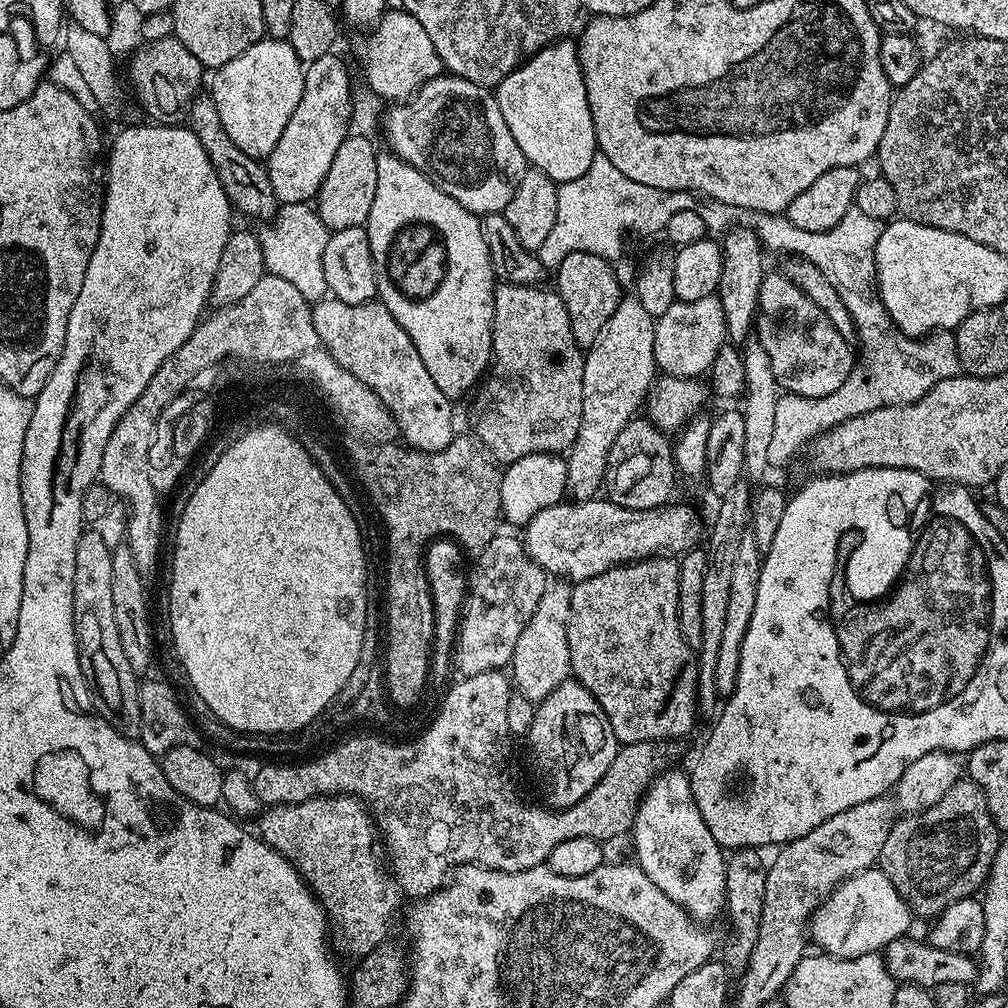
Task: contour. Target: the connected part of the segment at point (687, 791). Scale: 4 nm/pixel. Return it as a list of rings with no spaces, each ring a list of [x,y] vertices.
[[[665,770],[652,781],[636,807],[636,820],[632,823],[630,837],[636,847],[635,863],[678,906],[688,911],[697,922],[712,922],[725,911],[724,866],[725,849],[710,834],[710,826],[702,818],[694,802],[692,782],[687,775]]]

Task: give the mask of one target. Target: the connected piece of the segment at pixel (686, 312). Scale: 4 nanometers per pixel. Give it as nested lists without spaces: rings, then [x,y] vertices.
[[[719,295],[707,296],[706,298],[698,298],[698,302],[690,302],[689,304],[685,300],[676,300],[672,302],[672,305],[665,310],[661,316],[655,317],[656,329],[654,330],[654,358],[656,359],[656,367],[665,376],[679,376],[685,378],[700,378],[707,373],[708,368],[714,362],[714,358],[718,354],[718,350],[726,342],[728,331],[726,330],[726,318],[722,314],[722,302]]]

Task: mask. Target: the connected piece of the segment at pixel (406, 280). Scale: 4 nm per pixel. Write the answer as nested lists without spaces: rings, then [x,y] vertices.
[[[380,154],[377,155],[376,161],[378,162],[378,190],[374,190],[374,206],[370,206],[366,227],[370,254],[374,258],[376,295],[379,303],[384,304],[386,310],[390,310],[390,314],[394,314],[398,326],[402,326],[402,330],[406,330],[406,334],[410,334],[410,338],[422,358],[422,363],[426,366],[426,371],[430,374],[430,378],[434,378],[434,383],[438,385],[438,390],[442,390],[442,394],[446,394],[449,398],[457,398],[456,396],[462,395],[463,392],[470,391],[469,393],[471,393],[481,383],[482,377],[490,368],[492,319],[494,318],[494,298],[498,283],[497,275],[492,271],[492,259],[488,253],[486,238],[483,230],[480,229],[481,217],[477,216],[475,212],[466,210],[458,202],[454,202],[454,198],[450,198],[450,194],[438,190],[438,186],[434,186],[434,182],[427,180],[421,172],[414,170],[414,166],[410,166],[405,160],[400,160],[391,154],[385,154],[385,156]]]

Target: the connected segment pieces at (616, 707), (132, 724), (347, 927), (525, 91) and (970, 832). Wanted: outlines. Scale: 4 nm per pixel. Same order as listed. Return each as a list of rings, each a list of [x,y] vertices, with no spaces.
[[[661,554],[649,556],[646,560],[634,560],[630,564],[619,564],[616,568],[606,570],[594,578],[579,581],[572,589],[570,598],[570,618],[568,619],[568,641],[570,642],[571,675],[594,694],[594,698],[602,706],[610,726],[614,730],[617,741],[621,745],[634,742],[672,742],[675,736],[684,736],[696,724],[698,717],[698,701],[696,699],[696,683],[698,682],[698,656],[690,645],[682,638],[682,630],[678,626],[678,570],[679,563],[671,555]]]
[[[85,530],[78,538],[74,558],[74,618],[76,645],[82,674],[90,686],[97,712],[117,728],[123,736],[140,734],[140,684],[138,674],[130,666],[118,638],[118,622],[114,618],[114,601],[110,586],[112,549],[102,542],[102,534]]]
[[[341,794],[339,796],[315,796],[306,802],[294,802],[293,804],[274,804],[265,807],[263,811],[261,811],[258,817],[258,823],[260,823],[260,828],[258,827],[260,839],[263,840],[265,844],[269,844],[274,850],[278,850],[278,854],[282,854],[286,857],[286,859],[299,870],[300,875],[304,878],[304,883],[308,885],[310,891],[319,899],[330,921],[330,940],[337,953],[345,952],[346,955],[353,956],[353,958],[368,956],[375,948],[380,947],[381,944],[389,939],[388,931],[391,930],[392,919],[395,918],[396,911],[400,908],[402,893],[398,885],[396,885],[395,880],[392,879],[392,873],[386,867],[382,856],[382,861],[380,861],[380,856],[376,853],[376,844],[378,848],[378,833],[372,814],[368,811],[363,800],[360,800],[356,796]]]
[[[572,38],[557,40],[541,52],[535,52],[494,89],[498,110],[502,110],[502,118],[506,118],[506,126],[510,126],[514,142],[518,142],[518,150],[522,150],[535,171],[546,174],[557,185],[582,178],[582,174],[590,170],[590,162],[598,155],[594,122],[590,118],[590,102],[586,102],[586,86],[576,45],[577,41]]]
[[[961,778],[934,806],[900,819],[882,842],[878,866],[917,917],[935,918],[954,901],[983,889],[1002,832],[990,818],[986,794],[974,781]]]

